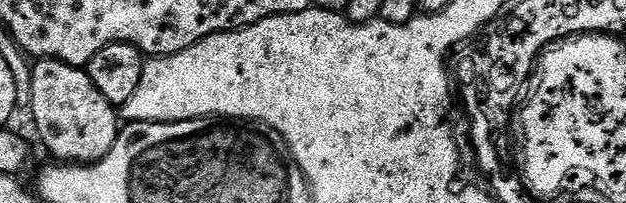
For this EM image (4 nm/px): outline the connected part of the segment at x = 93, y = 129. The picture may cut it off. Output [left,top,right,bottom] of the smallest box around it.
[27,57,119,163]

